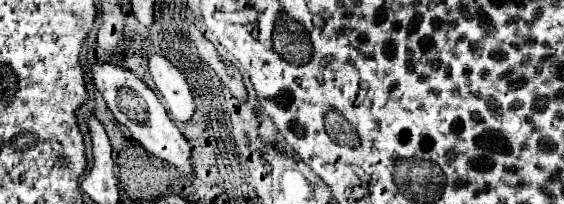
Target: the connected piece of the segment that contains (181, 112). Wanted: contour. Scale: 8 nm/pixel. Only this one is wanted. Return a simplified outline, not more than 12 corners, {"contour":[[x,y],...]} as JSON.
{"contour":[[164,56],[148,68],[170,114],[180,122],[194,114],[188,82]]}

